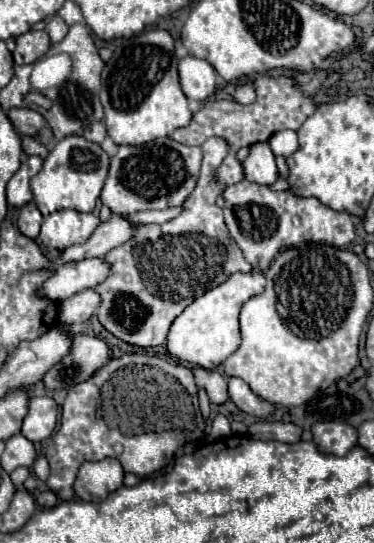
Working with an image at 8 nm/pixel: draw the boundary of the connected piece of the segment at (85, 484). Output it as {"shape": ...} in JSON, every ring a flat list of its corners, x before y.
{"shape":[[105,458,99,462,85,462,79,468,77,480,75,480,75,494,85,500,103,500,111,492,119,490,123,486,123,468,117,458]]}

